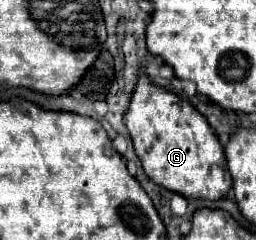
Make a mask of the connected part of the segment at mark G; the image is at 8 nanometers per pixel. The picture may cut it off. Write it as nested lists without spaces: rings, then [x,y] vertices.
[[[139,74],[135,90],[131,94],[127,112],[123,116],[125,128],[133,140],[133,148],[135,154],[139,156],[145,174],[159,186],[177,192],[181,196],[193,196],[193,198],[209,198],[209,200],[219,200],[227,194],[227,190],[231,188],[231,178],[225,166],[225,154],[223,154],[223,146],[219,144],[217,136],[213,134],[211,126],[207,124],[207,118],[203,114],[199,114],[187,100],[183,100],[181,96],[159,88],[157,84],[151,82],[151,78],[147,74]]]

